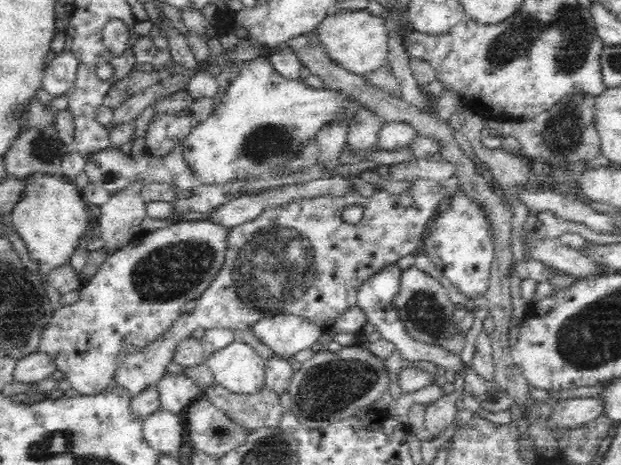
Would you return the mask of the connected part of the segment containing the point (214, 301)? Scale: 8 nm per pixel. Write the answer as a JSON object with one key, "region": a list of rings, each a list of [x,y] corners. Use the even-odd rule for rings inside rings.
{"region":[[[414,176],[414,178],[402,178],[400,182],[410,182],[410,186],[406,186],[402,192],[387,192],[382,191],[381,188],[374,189],[372,194],[364,196],[360,194],[358,190],[349,184],[349,189],[343,193],[332,193],[332,191],[320,191],[311,195],[294,195],[290,198],[284,199],[279,203],[270,203],[264,205],[258,214],[242,224],[230,227],[226,230],[225,236],[225,255],[222,261],[221,267],[215,272],[212,280],[208,283],[208,286],[196,296],[196,305],[187,314],[181,314],[171,322],[167,330],[162,332],[158,339],[152,340],[146,347],[141,348],[139,351],[133,352],[131,355],[126,356],[123,363],[116,370],[114,374],[114,382],[116,382],[116,389],[120,391],[121,396],[126,396],[126,399],[132,401],[138,396],[144,395],[144,392],[154,389],[162,376],[165,376],[168,372],[168,366],[173,360],[175,348],[182,340],[190,338],[191,333],[198,327],[210,328],[210,327],[228,327],[228,328],[242,328],[248,325],[253,325],[260,319],[267,319],[276,315],[295,315],[301,316],[302,319],[309,320],[310,323],[315,324],[317,327],[323,329],[333,328],[337,318],[343,314],[347,308],[350,308],[353,304],[357,303],[357,294],[359,287],[362,287],[366,279],[370,279],[372,275],[375,275],[381,268],[384,268],[386,264],[398,260],[398,258],[408,255],[410,253],[418,253],[424,247],[424,240],[428,237],[429,229],[432,228],[433,221],[436,220],[436,216],[440,216],[440,212],[444,212],[444,208],[448,204],[452,204],[452,200],[456,200],[456,196],[460,196],[462,190],[460,186],[458,188],[448,188],[444,186],[438,180],[434,178],[423,178],[422,176]],[[402,196],[408,196],[410,198],[410,204],[402,204]],[[358,204],[363,211],[363,217],[358,224],[345,224],[341,220],[341,212],[347,206],[354,206]]]}

